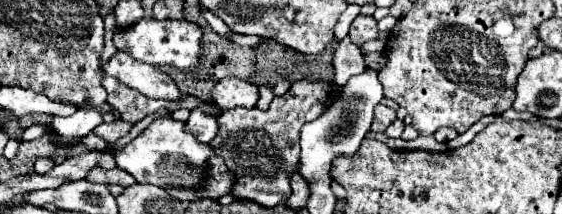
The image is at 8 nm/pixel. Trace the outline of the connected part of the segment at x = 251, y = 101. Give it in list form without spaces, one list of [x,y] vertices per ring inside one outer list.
[[[226,77],[212,87],[210,97],[212,97],[212,103],[224,111],[234,107],[250,109],[258,101],[258,87],[238,77]]]

